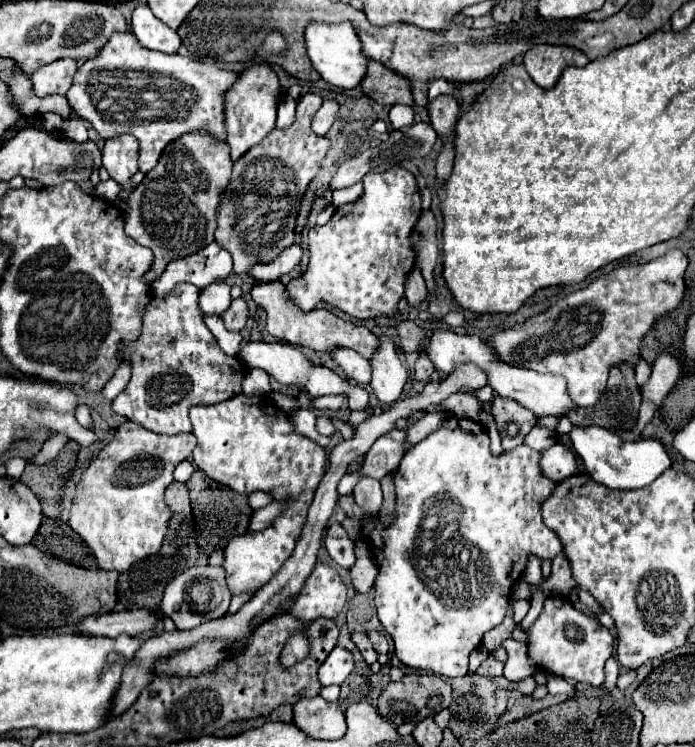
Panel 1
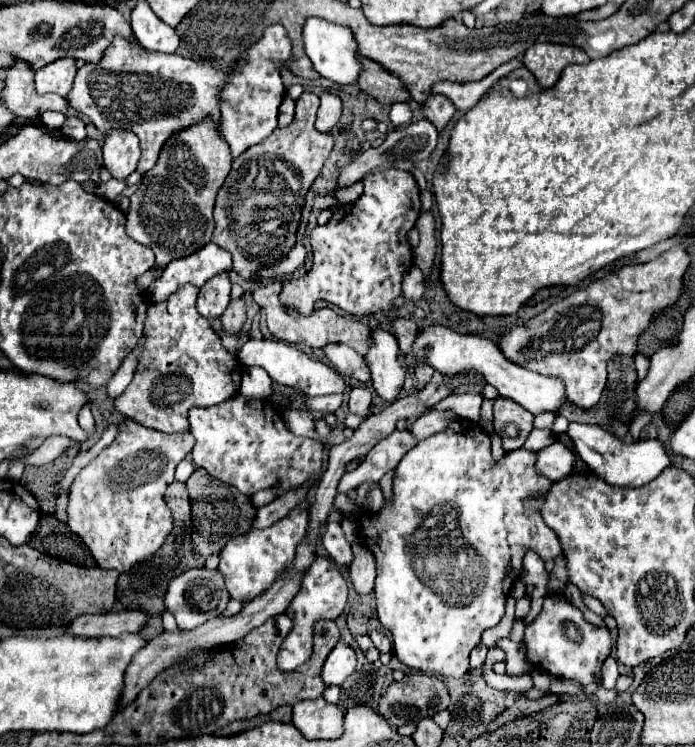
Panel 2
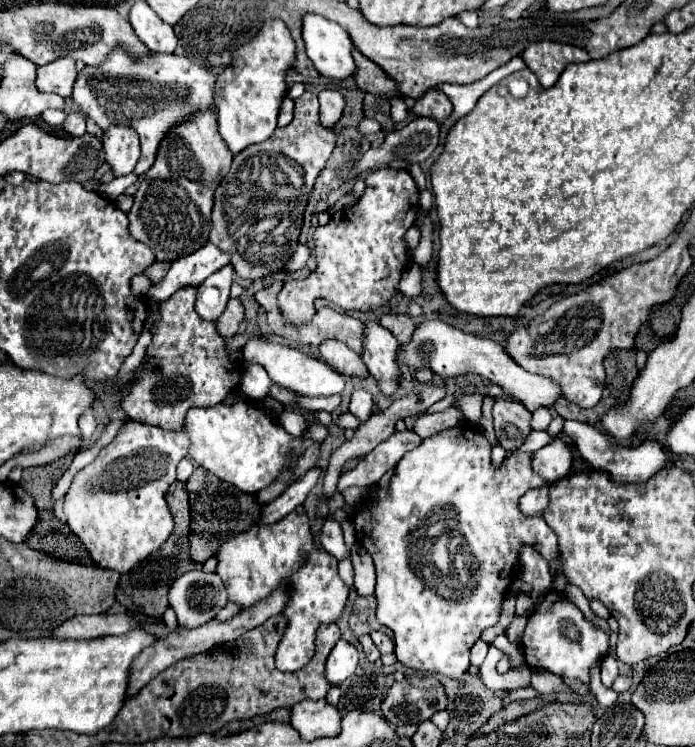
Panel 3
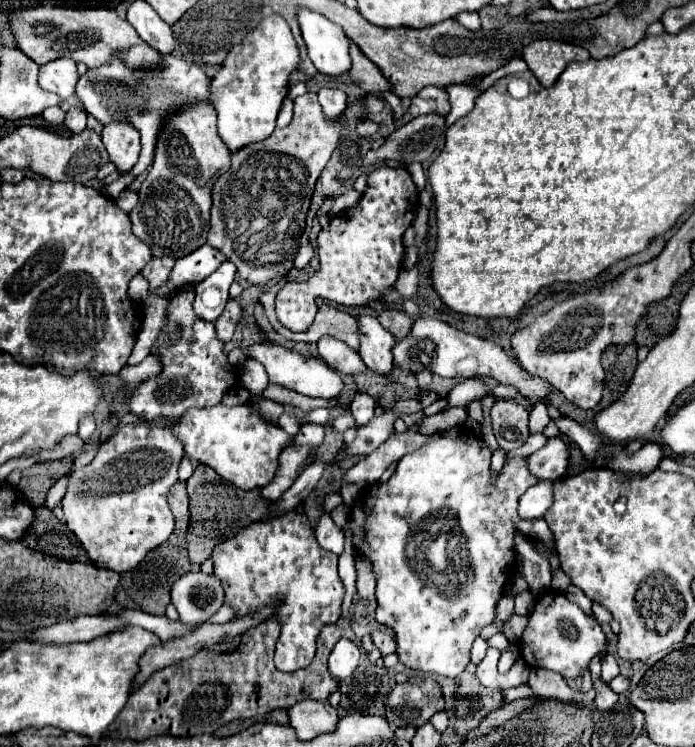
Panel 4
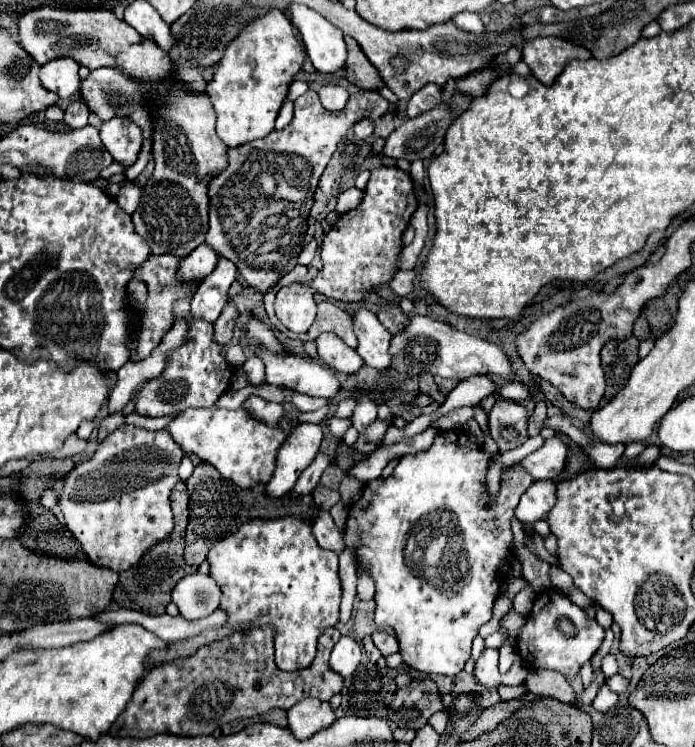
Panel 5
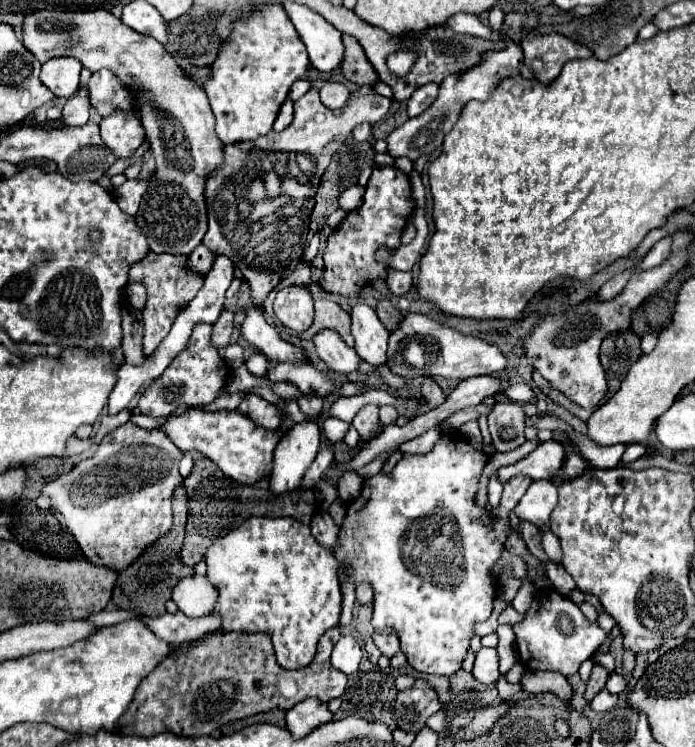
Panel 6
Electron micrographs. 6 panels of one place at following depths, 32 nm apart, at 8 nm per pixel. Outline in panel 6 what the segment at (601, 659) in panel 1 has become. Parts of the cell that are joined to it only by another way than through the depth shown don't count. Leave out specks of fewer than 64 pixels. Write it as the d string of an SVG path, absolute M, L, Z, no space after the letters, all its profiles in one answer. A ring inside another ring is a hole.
M564 596L534 598L524 620L514 628L514 634L520 660L526 668L554 670L564 674L566 678L576 674L580 664L592 658L592 654L606 640L606 632L598 624L586 620L582 610Z

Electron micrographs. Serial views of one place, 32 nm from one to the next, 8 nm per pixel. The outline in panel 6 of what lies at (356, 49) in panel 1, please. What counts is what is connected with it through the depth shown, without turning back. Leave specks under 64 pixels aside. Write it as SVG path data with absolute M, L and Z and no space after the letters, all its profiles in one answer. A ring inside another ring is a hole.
M284 2L284 10L306 44L312 66L320 72L332 72L340 68L344 60L342 32L326 22L318 12L296 2Z

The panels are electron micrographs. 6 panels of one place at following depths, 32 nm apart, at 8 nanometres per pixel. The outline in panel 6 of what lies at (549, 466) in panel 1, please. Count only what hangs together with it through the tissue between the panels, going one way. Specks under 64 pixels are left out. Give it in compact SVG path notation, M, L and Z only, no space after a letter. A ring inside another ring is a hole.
M548 440L540 444L534 452L512 466L502 466L498 470L500 482L512 478L512 474L526 474L532 480L546 480L554 478L564 464L564 446L558 440Z

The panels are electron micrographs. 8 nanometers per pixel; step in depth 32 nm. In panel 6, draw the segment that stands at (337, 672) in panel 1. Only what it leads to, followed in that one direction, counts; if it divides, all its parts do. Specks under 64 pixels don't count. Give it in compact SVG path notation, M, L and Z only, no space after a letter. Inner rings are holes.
M342 636L342 638L338 640L338 644L334 646L330 664L332 664L336 670L340 670L342 674L350 676L352 672L358 670L360 658L362 658L362 648L360 648L360 644L358 644L352 636Z

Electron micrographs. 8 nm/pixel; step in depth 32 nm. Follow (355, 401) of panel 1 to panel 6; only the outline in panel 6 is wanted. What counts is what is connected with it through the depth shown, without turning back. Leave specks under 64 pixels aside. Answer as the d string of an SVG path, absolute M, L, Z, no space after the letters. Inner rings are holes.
M366 404L366 406L362 406L362 408L358 410L358 414L354 416L352 426L358 430L360 436L368 438L370 432L376 428L378 422L380 422L380 420L378 420L378 406L376 406L376 404Z

